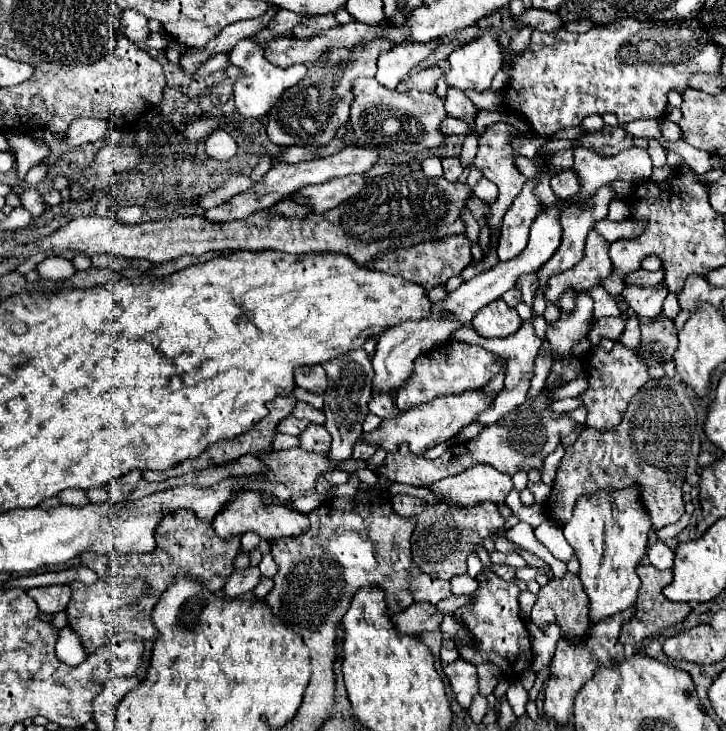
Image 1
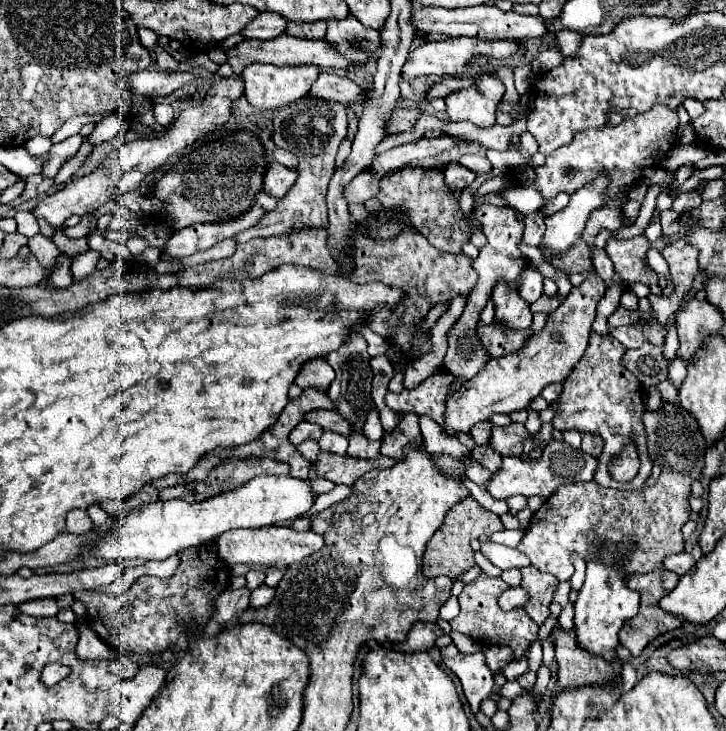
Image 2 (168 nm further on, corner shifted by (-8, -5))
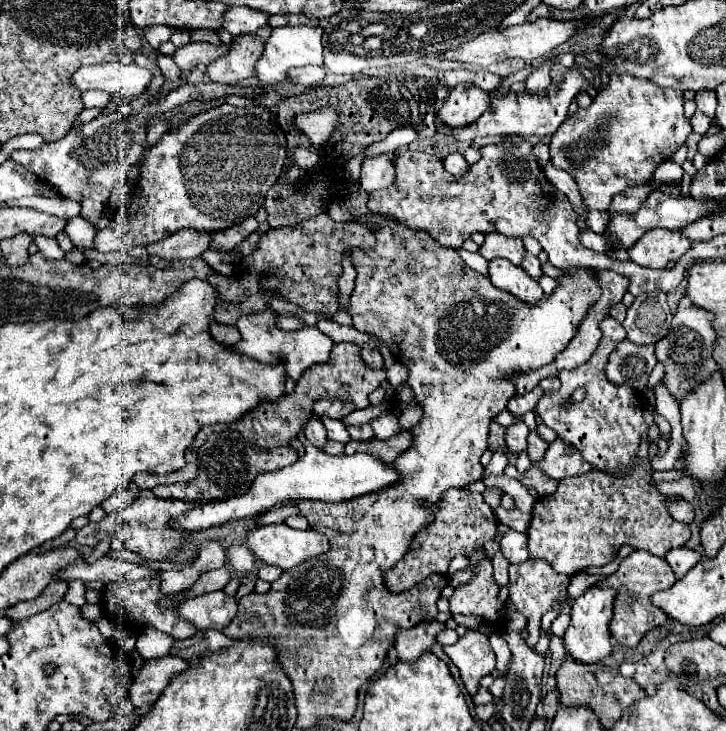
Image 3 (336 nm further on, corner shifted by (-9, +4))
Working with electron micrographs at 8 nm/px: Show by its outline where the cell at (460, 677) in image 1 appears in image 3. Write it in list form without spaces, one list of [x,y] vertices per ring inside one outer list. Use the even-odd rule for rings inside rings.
[[[468,631],[458,639],[458,643],[444,647],[444,653],[458,667],[470,695],[476,693],[480,679],[494,671],[494,651],[488,643],[488,635],[480,631]]]

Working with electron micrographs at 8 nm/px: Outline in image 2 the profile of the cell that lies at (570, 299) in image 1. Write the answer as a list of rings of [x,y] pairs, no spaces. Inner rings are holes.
[[[591,274],[581,286],[573,286],[571,294],[559,304],[555,312],[549,314],[549,322],[543,332],[531,338],[521,350],[515,354],[507,354],[495,360],[489,360],[485,368],[471,380],[463,382],[463,386],[447,398],[447,408],[443,416],[441,430],[447,436],[469,434],[469,430],[477,422],[489,420],[493,414],[511,414],[513,410],[525,410],[531,404],[531,398],[537,398],[547,384],[563,382],[567,374],[571,374],[573,366],[583,356],[589,344],[591,324],[595,320],[595,308],[601,296],[605,294],[605,284],[597,274]],[[551,330],[561,332],[563,340],[551,340]]]

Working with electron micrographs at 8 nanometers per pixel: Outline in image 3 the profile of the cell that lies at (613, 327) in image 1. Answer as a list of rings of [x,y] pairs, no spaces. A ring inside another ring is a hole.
[[[656,291],[656,293],[638,295],[634,305],[628,309],[622,325],[632,343],[654,345],[664,335],[668,335],[670,319],[672,313],[666,303],[666,293]]]

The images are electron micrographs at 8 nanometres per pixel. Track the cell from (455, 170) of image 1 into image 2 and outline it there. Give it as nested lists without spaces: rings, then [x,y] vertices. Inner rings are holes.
[[[451,162],[443,168],[443,174],[445,174],[445,184],[453,190],[463,190],[467,188],[473,180],[475,180],[475,172],[471,172],[469,168],[457,164],[457,162]]]

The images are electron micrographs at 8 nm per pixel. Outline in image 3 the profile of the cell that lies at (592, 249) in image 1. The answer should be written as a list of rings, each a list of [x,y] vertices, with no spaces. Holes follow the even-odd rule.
[[[650,229],[632,245],[632,249],[628,249],[628,255],[642,267],[664,269],[668,261],[678,261],[690,247],[692,241],[680,231]]]

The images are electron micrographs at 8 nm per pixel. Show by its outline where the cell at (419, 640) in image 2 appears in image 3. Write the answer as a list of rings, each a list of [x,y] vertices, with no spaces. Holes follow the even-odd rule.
[[[424,621],[412,629],[400,631],[396,635],[396,651],[400,661],[412,661],[418,659],[422,653],[430,651],[430,647],[436,643],[436,635],[444,629],[438,621]]]

